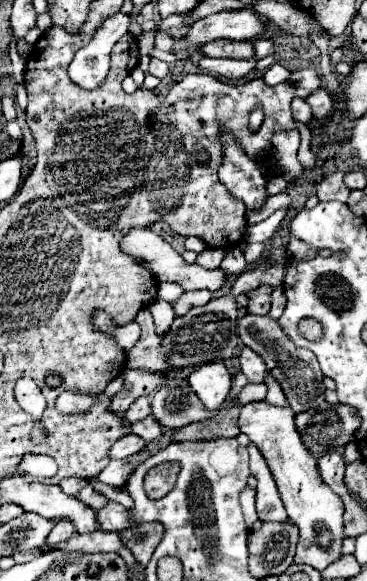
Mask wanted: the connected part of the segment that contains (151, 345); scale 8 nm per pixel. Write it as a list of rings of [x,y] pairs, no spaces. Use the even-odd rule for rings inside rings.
[[[142,309],[136,317],[136,323],[142,327],[142,335],[138,343],[126,351],[126,367],[128,369],[142,369],[152,373],[164,373],[166,379],[186,379],[188,373],[194,371],[194,367],[186,369],[174,369],[164,349],[160,347],[160,337],[154,333],[154,321],[148,309]]]

